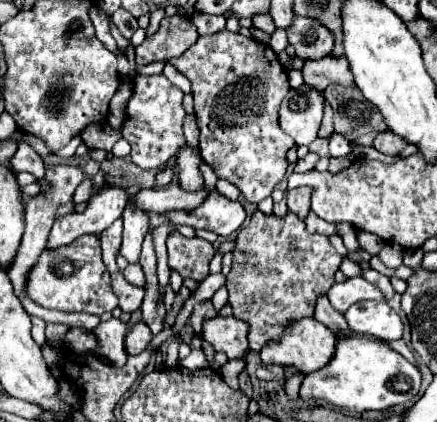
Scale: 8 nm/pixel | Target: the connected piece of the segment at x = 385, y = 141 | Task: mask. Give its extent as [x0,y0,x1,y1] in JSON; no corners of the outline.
[373,131,407,155]

